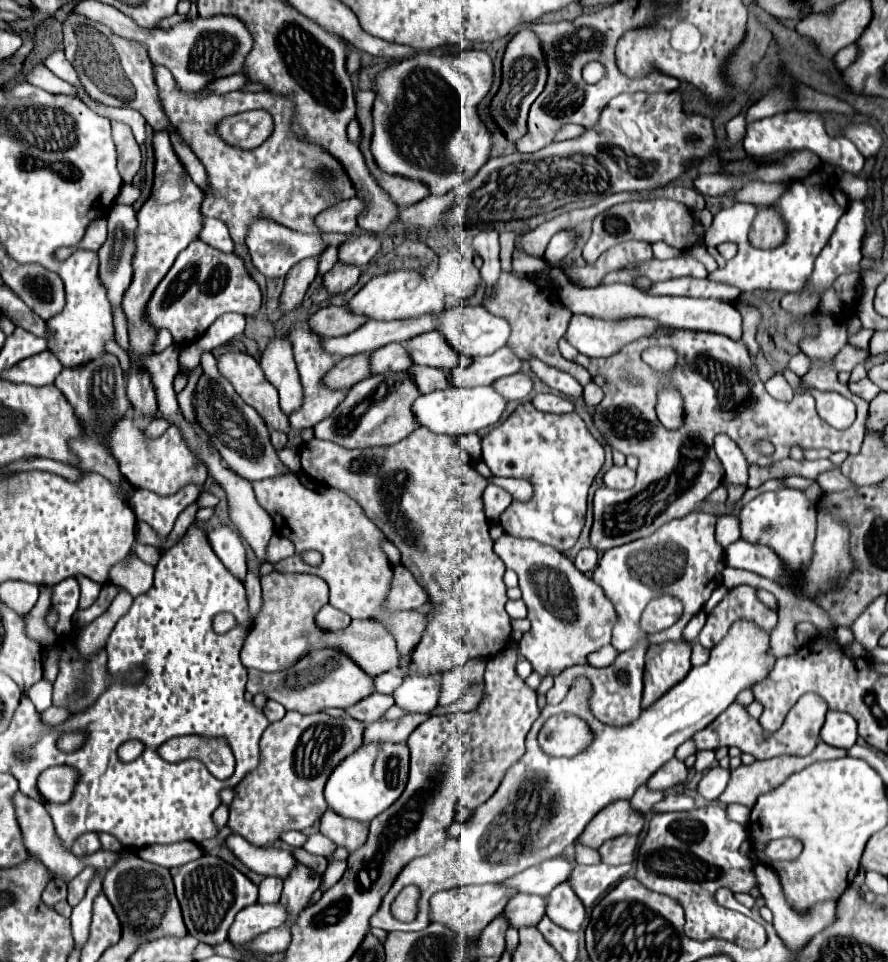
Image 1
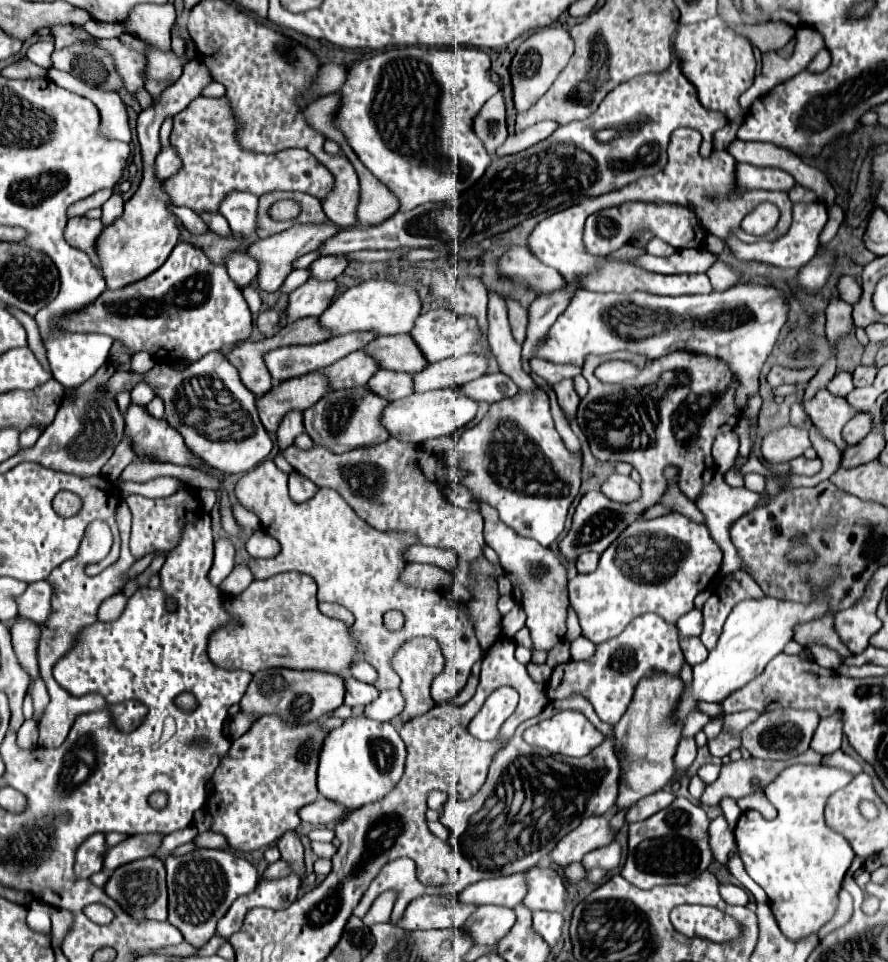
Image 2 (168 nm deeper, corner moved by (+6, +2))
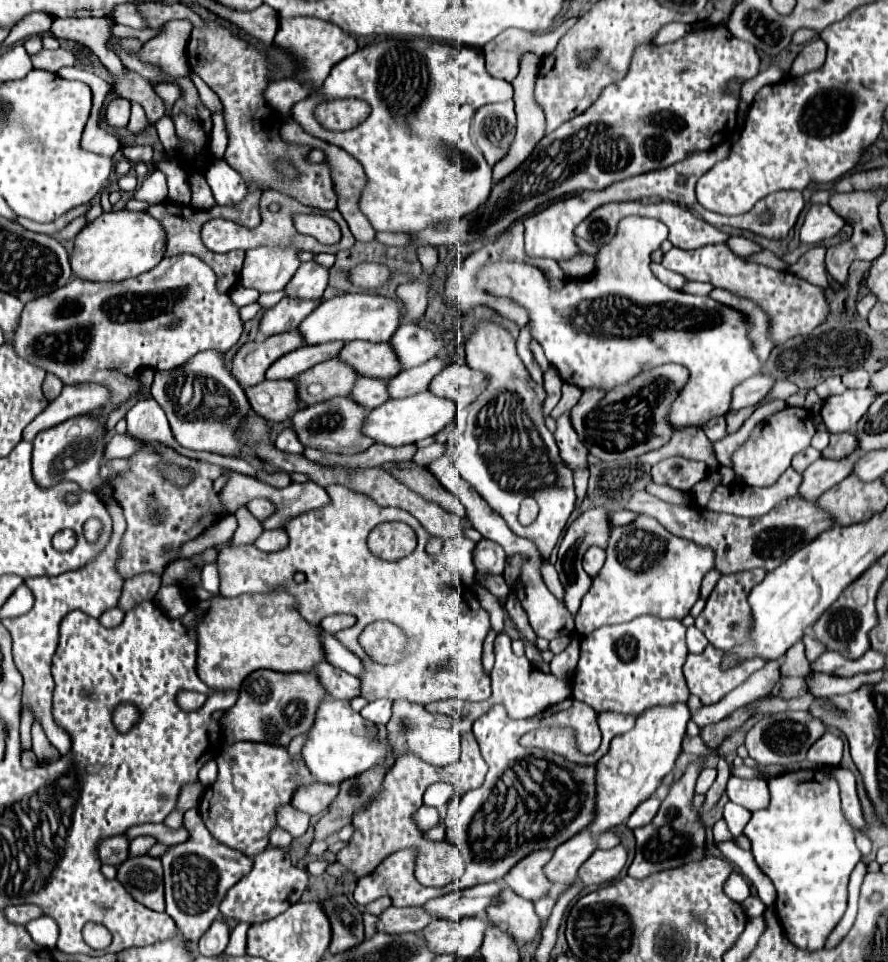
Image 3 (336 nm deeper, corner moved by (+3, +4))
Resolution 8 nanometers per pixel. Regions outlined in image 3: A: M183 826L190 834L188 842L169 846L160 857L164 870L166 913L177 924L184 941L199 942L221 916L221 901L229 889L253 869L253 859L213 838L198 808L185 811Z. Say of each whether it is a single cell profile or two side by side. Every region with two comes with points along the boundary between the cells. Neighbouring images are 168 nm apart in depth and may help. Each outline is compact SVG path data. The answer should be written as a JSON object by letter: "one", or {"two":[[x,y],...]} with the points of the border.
{"A":"one"}

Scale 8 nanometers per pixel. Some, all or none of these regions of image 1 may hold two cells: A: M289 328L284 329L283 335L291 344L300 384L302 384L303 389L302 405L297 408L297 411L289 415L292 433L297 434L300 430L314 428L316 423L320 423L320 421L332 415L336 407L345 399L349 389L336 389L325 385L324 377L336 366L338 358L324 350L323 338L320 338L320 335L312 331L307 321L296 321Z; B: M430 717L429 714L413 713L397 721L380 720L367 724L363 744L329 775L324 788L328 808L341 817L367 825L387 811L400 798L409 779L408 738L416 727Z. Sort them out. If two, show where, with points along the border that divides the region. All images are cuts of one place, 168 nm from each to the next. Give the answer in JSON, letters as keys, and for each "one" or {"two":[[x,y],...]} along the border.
{"A":"one","B":{"two":[[363,744],[371,742],[403,742],[406,744]]}}

